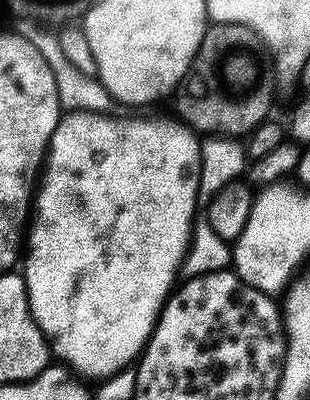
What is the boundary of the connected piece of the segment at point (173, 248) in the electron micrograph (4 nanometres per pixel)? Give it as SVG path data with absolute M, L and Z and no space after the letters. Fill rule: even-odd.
M71 112L58 121L56 130L50 139L49 149L44 157L44 171L41 173L42 189L37 189L32 204L32 223L28 228L30 253L25 253L26 293L30 299L30 313L46 335L53 355L65 362L71 369L83 372L86 376L107 378L121 372L143 351L149 341L154 325L175 287L183 257L190 245L191 229L196 221L194 207L200 204L198 195L199 168L201 166L200 140L193 131L180 132L166 124L156 124L144 120L117 120L114 114L101 112Z

